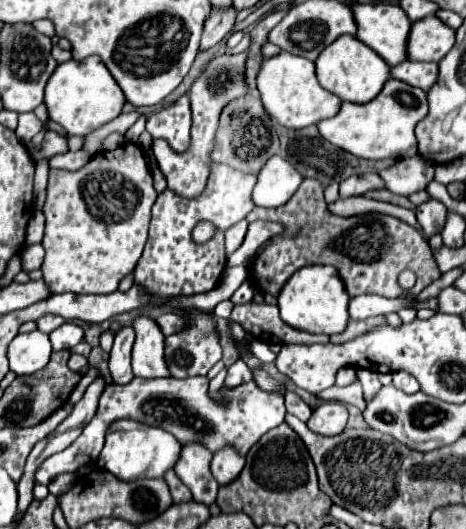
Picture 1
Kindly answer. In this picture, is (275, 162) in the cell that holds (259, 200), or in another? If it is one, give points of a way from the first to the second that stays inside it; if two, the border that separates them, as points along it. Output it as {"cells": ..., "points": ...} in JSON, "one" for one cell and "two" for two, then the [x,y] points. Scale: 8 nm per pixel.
{"cells":"one","points":[[266,181]]}

